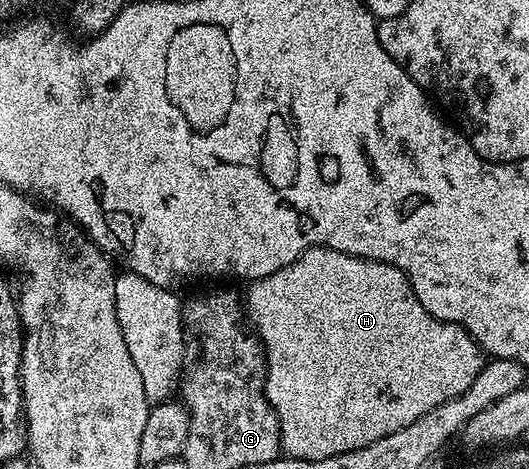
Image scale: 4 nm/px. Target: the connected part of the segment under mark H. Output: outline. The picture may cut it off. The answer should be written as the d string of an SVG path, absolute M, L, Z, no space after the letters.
M316 245L313 249L307 249L291 265L281 267L268 277L260 277L248 293L245 293L245 313L253 326L254 332L267 350L267 402L275 408L275 414L279 416L279 430L283 433L282 448L295 449L296 453L307 453L315 441L315 433L323 429L341 427L341 419L363 419L363 409L377 409L379 407L379 393L395 393L395 377L403 377L403 393L411 393L411 397L403 397L403 421L419 420L421 415L433 411L441 403L449 399L459 397L477 379L479 372L485 364L484 354L475 343L475 338L461 325L454 325L448 321L438 321L417 299L412 291L411 284L407 282L407 274L403 273L395 265L386 265L384 261L368 261L365 257L350 257L336 249L328 249L326 245Z

